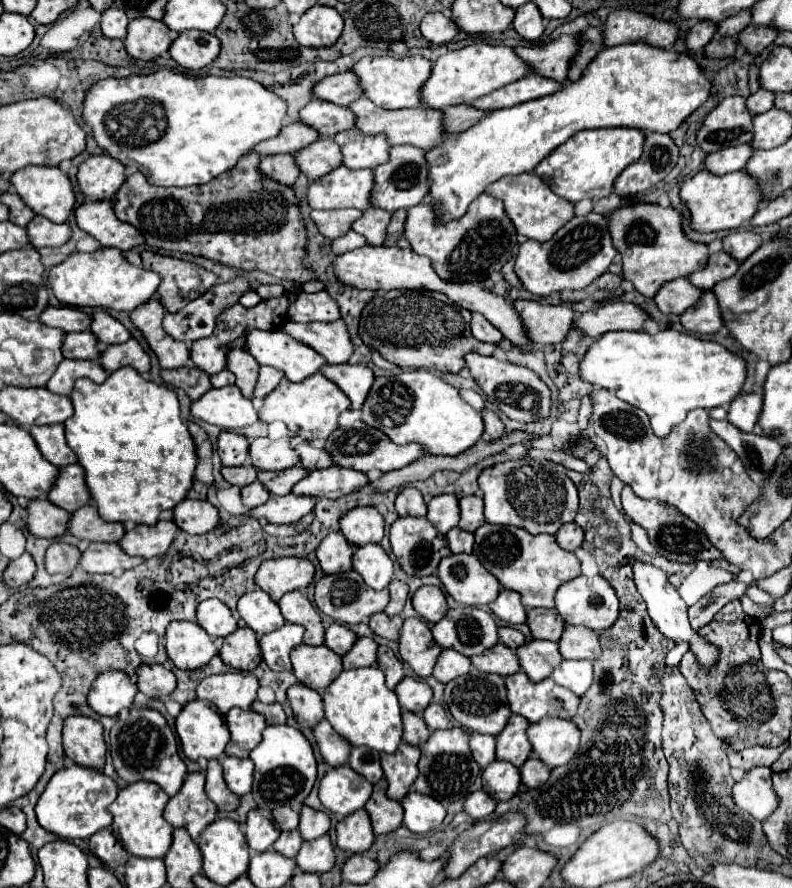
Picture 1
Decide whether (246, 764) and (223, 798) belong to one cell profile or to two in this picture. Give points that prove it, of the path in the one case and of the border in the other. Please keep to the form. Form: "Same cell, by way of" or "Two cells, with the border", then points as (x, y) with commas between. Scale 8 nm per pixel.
Two cells, with the border (222, 765), (223, 777), (225, 783), (227, 784), (227, 787), (240, 798)

